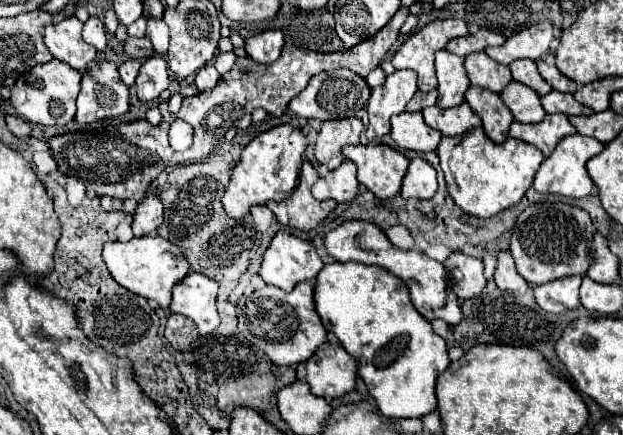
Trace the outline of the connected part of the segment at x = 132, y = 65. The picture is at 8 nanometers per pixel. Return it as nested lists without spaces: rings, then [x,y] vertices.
[[[127,60],[127,62],[123,62],[123,64],[119,66],[121,80],[123,80],[127,86],[133,86],[139,68],[141,68],[141,62],[139,62],[139,60]]]

